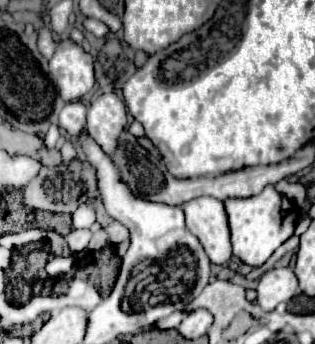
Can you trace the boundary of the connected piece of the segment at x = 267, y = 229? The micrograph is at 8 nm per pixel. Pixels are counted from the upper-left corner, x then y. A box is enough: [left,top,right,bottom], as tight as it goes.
[224,185,298,267]

